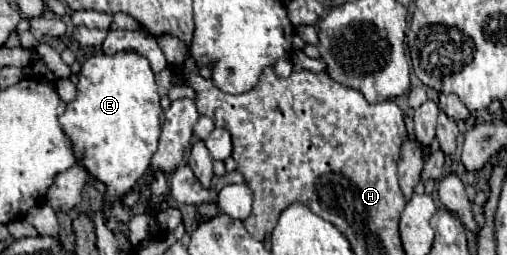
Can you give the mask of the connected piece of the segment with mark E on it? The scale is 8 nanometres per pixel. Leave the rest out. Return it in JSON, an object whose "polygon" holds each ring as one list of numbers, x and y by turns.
{"polygon":[[116,53,116,55,112,55,112,57,108,57,108,55,94,55,94,57,86,59,86,63,82,65,82,69,80,69,80,73,78,73,78,85,76,85,76,89,78,89,76,99,70,101,70,103,66,105,66,111,60,115,60,127,62,127,62,131,66,133,66,137,72,141,72,151,74,151,76,161,78,161,94,179,98,179,98,181,102,181,102,183,106,185,104,207,110,209,112,203,118,201,124,193,128,193,128,191,134,187,134,183,146,173,146,169,148,169,148,165,150,165,150,159,152,159,152,155,154,155,156,149,158,149,158,139,160,139,160,111,162,111,162,109,160,109,160,95,158,95,158,89,156,89,154,73,152,73,152,69,150,69,150,65,148,65,148,59,144,59,144,57,136,55,136,53]]}

